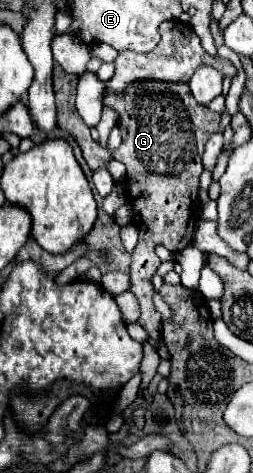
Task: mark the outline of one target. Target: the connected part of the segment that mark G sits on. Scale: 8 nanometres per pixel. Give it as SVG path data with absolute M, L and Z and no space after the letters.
M140 82L138 86L134 84L134 86L130 86L128 90L126 90L126 94L124 96L108 96L106 98L106 104L108 106L112 106L116 112L118 112L118 116L120 116L120 120L118 120L118 128L120 128L120 132L122 132L122 144L120 144L120 148L116 150L116 152L112 152L112 156L116 158L116 160L120 160L124 166L126 166L126 176L128 176L128 196L132 196L128 202L130 202L130 206L132 206L132 210L134 210L134 224L138 226L138 230L140 230L140 240L138 240L138 244L136 244L136 248L132 250L132 268L130 268L130 290L134 292L134 296L136 296L136 300L138 300L138 304L140 304L140 324L146 328L146 332L150 334L150 340L152 342L158 342L160 340L160 330L162 330L162 318L158 318L158 314L156 314L156 308L154 308L154 302L152 302L152 298L148 298L148 296L142 296L140 294L140 284L138 284L138 272L140 272L140 258L142 258L142 252L152 252L152 256L156 258L156 254L154 254L154 246L156 244L164 244L170 252L182 252L186 246L190 246L192 244L192 234L194 234L194 228L196 228L196 222L200 220L200 200L198 200L198 180L200 180L200 174L202 174L202 154L204 154L204 146L206 146L206 142L210 140L210 136L212 134L216 134L216 132L220 132L220 114L216 114L216 112L212 112L212 110L208 110L206 106L202 106L202 104L196 104L196 100L194 100L194 96L192 96L192 92L190 92L190 86L188 84L166 84L166 82Z

